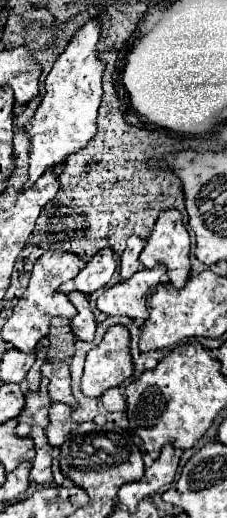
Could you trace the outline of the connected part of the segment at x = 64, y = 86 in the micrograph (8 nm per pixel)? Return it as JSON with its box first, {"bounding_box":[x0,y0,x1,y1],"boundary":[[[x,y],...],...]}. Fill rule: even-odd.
{"bounding_box":[27,18,105,184],"boundary":[[[89,18],[87,24],[73,34],[65,52],[55,60],[53,70],[45,80],[45,96],[29,120],[27,128],[31,134],[31,156],[29,156],[29,182],[35,184],[39,176],[51,166],[59,166],[69,154],[79,152],[97,132],[97,110],[103,96],[101,78],[105,62],[99,60],[97,42],[101,36],[101,24],[97,18]]]}

